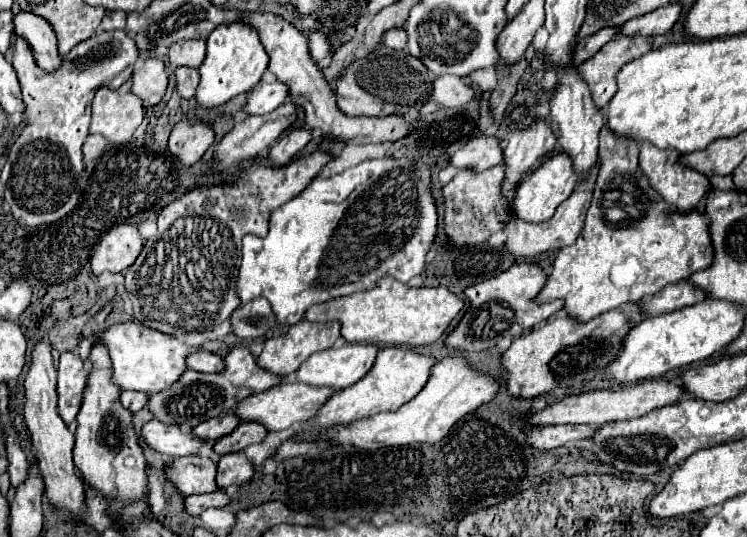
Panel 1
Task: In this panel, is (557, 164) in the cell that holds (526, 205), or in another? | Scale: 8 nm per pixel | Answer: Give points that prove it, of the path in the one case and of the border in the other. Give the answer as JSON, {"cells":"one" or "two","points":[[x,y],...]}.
{"cells":"one","points":[[534,204],[542,180]]}

